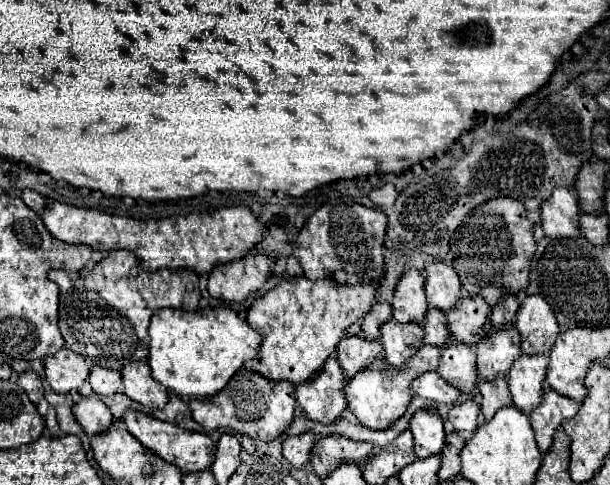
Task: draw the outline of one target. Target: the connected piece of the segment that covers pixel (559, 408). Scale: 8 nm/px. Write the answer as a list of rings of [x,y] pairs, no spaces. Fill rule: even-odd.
[[[544,386],[542,402],[530,412],[530,424],[534,428],[540,452],[548,452],[554,432],[566,418],[574,418],[576,412],[578,406],[574,400],[558,394],[550,386]]]

